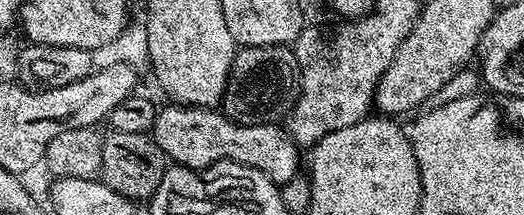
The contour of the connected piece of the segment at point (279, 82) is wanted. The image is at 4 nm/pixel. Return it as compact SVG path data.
M284 44L239 47L234 53L220 111L237 124L272 124L281 121L298 101L301 77L302 67L298 65L293 47Z

